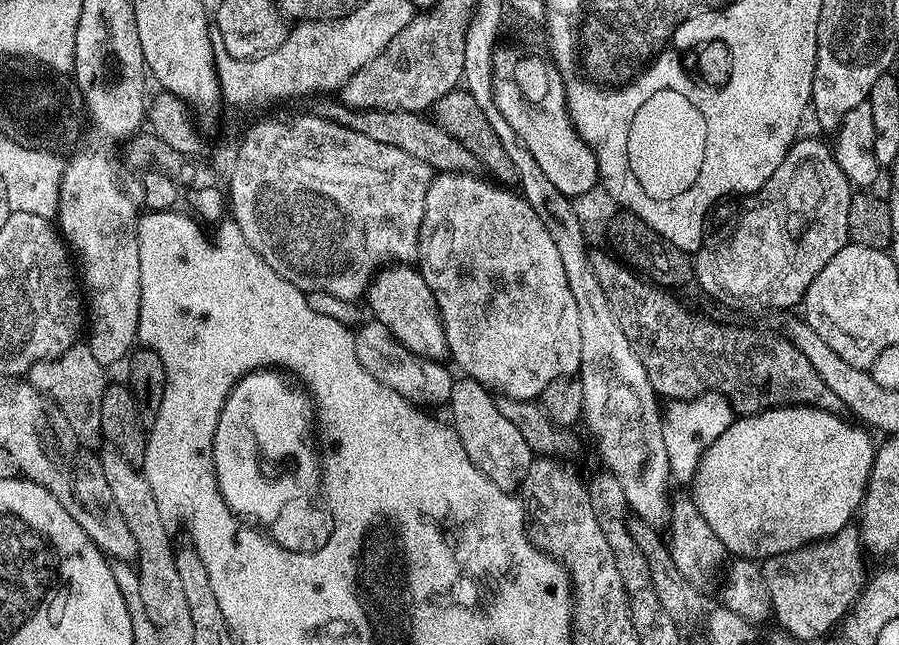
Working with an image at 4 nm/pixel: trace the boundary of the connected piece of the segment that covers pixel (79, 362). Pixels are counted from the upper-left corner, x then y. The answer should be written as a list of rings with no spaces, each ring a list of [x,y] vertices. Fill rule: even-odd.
[[[86,346],[71,348],[59,360],[38,364],[34,369],[35,375],[40,375],[43,395],[54,405],[55,411],[66,418],[70,430],[74,430],[74,438],[89,450],[99,449],[102,444],[102,398],[110,383],[104,371],[105,365]]]

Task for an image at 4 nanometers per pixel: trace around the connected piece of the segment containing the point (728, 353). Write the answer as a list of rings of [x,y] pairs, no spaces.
[[[589,251],[590,264],[612,302],[618,305],[616,319],[623,326],[628,341],[635,347],[642,366],[646,366],[657,396],[672,400],[693,400],[705,392],[719,392],[726,394],[737,409],[744,408],[740,410],[748,414],[756,414],[769,408],[793,406],[826,408],[836,412],[843,409],[841,399],[826,386],[810,360],[798,346],[792,344],[788,336],[775,336],[774,333],[763,332],[760,328],[727,328],[726,325],[715,324],[712,320],[699,320],[672,297],[675,295],[671,291],[645,282],[615,255],[605,252]]]

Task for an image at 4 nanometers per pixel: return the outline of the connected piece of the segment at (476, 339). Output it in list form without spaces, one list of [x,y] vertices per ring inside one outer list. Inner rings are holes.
[[[441,172],[428,185],[426,198],[426,220],[432,224],[432,233],[427,233],[426,243],[422,248],[422,275],[424,281],[430,286],[430,290],[436,299],[436,305],[440,310],[440,317],[444,319],[444,329],[448,338],[448,349],[451,359],[457,360],[465,368],[471,379],[477,380],[481,386],[499,394],[509,400],[535,401],[555,380],[567,380],[575,377],[580,370],[582,362],[582,322],[578,302],[575,301],[574,291],[567,280],[567,270],[562,262],[562,254],[558,252],[554,238],[550,230],[541,220],[539,211],[532,208],[523,195],[507,192],[488,180],[475,180],[475,175],[466,172]]]

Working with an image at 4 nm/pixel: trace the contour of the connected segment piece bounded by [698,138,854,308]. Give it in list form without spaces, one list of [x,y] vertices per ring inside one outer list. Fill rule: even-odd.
[[[797,139],[792,145],[792,149],[786,154],[786,158],[782,158],[782,162],[778,166],[778,170],[774,170],[774,174],[770,174],[770,178],[764,183],[758,195],[755,197],[756,205],[748,208],[740,216],[740,221],[736,224],[736,229],[732,232],[728,244],[720,244],[712,253],[708,250],[701,251],[698,256],[698,272],[704,277],[701,278],[700,284],[708,292],[725,292],[732,300],[741,300],[744,304],[757,304],[760,308],[792,308],[803,301],[804,296],[808,293],[808,288],[814,282],[814,278],[818,278],[818,274],[830,262],[830,258],[834,258],[834,254],[838,254],[838,250],[842,250],[849,244],[848,223],[850,222],[850,198],[854,191],[854,185],[844,171],[841,170],[840,164],[837,163],[833,149],[828,149],[820,140],[804,140]]]

